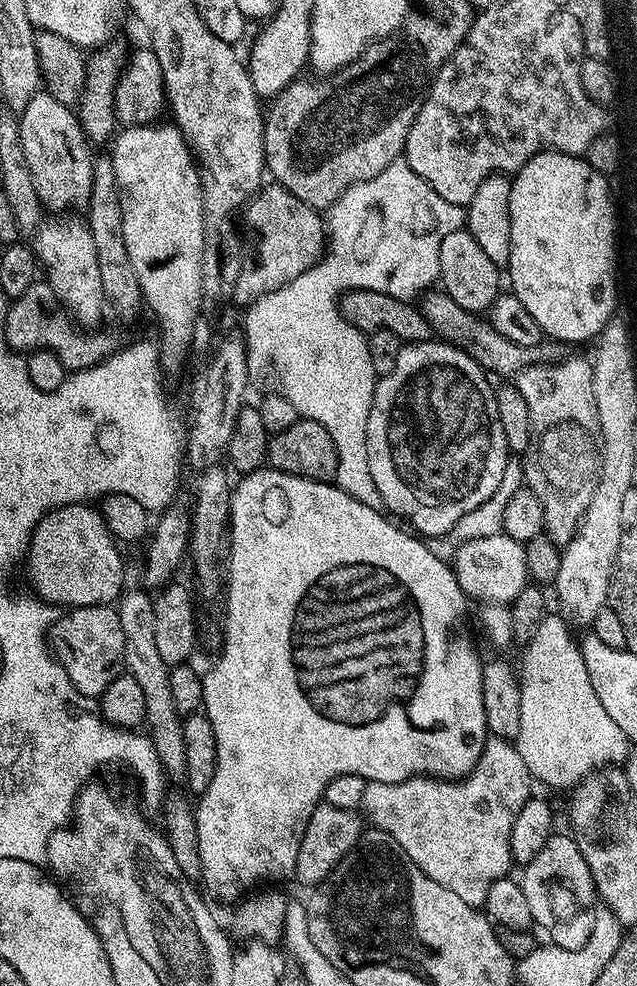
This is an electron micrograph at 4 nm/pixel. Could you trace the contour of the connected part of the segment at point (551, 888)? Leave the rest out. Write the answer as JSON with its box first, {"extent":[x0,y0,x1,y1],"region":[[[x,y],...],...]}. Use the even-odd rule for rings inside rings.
{"extent":[522,835,598,950],"region":[[[552,835],[546,842],[546,846],[542,846],[542,850],[538,850],[538,854],[534,854],[534,858],[527,861],[523,868],[522,883],[526,902],[530,902],[530,914],[537,925],[541,924],[544,927],[545,934],[552,939],[549,941],[555,947],[566,950],[578,950],[582,946],[586,946],[586,942],[590,938],[590,930],[594,926],[596,917],[594,909],[597,907],[598,897],[590,874],[590,866],[586,866],[586,858],[582,858],[582,850],[578,850],[571,835]]]}

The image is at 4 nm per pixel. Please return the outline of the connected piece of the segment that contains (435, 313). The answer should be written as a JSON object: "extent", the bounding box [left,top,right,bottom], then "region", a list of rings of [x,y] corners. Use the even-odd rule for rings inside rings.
{"extent":[422,290,565,378],"region":[[[443,290],[432,291],[423,297],[425,300],[424,304],[422,303],[422,311],[433,333],[441,341],[463,348],[481,368],[485,370],[493,368],[498,375],[504,376],[500,378],[515,377],[516,373],[531,364],[555,362],[565,355],[565,345],[560,342],[541,342],[534,348],[518,346],[518,342],[510,342],[508,338],[502,338],[502,334],[498,334],[498,330],[494,330],[494,326],[487,319],[481,318],[475,312],[462,310],[462,306],[458,306],[458,302],[454,302],[454,298],[450,298]]]}

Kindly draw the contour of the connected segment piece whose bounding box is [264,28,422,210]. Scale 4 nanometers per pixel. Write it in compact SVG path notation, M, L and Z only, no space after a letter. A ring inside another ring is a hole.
M397 28L390 36L384 37L388 42L388 60L384 60L384 56L380 56L380 52L376 52L376 60L372 60L372 56L365 56L364 53L357 58L353 64L349 64L346 68L339 68L337 72L325 75L315 84L312 80L304 80L305 78L297 78L288 85L284 91L278 93L271 101L272 109L267 109L264 118L264 163L266 172L275 183L280 184L286 190L290 190L290 194L294 194L294 198L302 198L302 202L306 202L306 206L317 210L327 210L332 207L333 202L337 200L344 191L352 184L357 184L363 180L374 178L378 174L382 174L382 170L386 170L386 166L390 166L394 161L401 159L404 143L408 137L408 127L412 125L412 120L416 116L417 105L413 102L412 96L404 96L408 92L414 92L414 86L420 82L422 76L422 66L418 68L420 74L412 72L416 70L416 66L408 66L404 70L404 31Z

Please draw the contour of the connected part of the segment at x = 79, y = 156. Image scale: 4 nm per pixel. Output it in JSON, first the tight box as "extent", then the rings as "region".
{"extent":[18,90,92,214],"region":[[[41,90],[26,102],[26,106],[18,114],[20,121],[20,137],[22,150],[26,153],[26,166],[30,166],[30,178],[34,178],[34,190],[38,190],[38,198],[45,209],[52,214],[68,214],[71,208],[83,209],[90,198],[92,185],[92,162],[90,141],[84,134],[84,126],[79,115],[69,105],[58,102],[47,90]]]}

